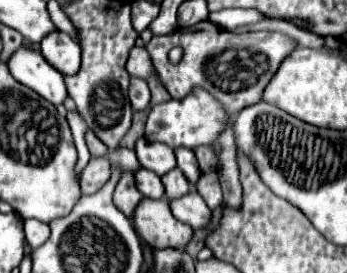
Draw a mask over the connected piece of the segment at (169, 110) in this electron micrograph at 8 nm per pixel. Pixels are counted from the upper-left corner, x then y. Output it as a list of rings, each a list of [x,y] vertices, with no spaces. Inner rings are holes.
[[[196,87],[196,91],[192,91],[192,95],[186,95],[184,99],[170,99],[166,103],[154,105],[148,113],[144,139],[166,143],[172,149],[178,149],[178,147],[194,149],[204,143],[214,143],[218,133],[230,121],[232,121],[230,115],[224,115],[220,111],[220,103],[216,103],[216,99],[212,99],[212,95],[208,95],[206,91],[200,91],[200,87]]]

